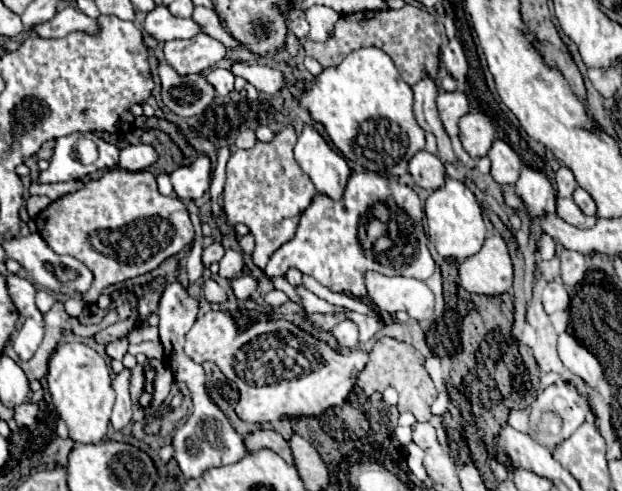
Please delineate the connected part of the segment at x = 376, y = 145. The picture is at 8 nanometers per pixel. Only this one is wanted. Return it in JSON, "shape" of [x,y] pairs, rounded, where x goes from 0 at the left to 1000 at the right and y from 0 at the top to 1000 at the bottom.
{"shape":[[[582,98],[569,110],[559,110],[550,130],[521,138],[514,155],[492,179],[482,196],[482,212],[498,224],[502,240],[521,253],[527,277],[540,301],[566,330],[579,334],[588,346],[621,354],[621,358],[650,358],[656,350],[659,322],[682,305],[682,265],[672,257],[662,228],[662,191],[659,175],[643,159],[627,114],[608,98]]]}

